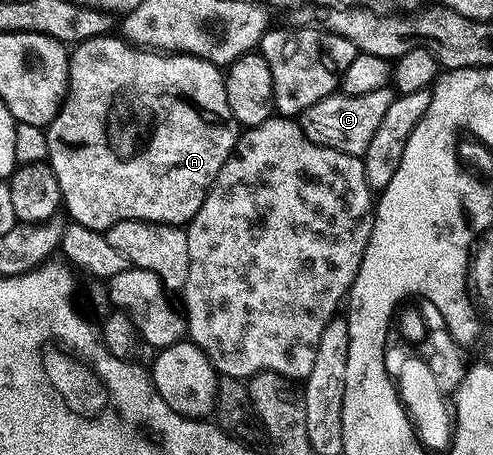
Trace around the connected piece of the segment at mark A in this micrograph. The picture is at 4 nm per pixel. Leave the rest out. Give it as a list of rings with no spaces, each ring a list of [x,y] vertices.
[[[109,33],[82,40],[71,48],[68,56],[68,93],[64,96],[59,113],[53,117],[46,128],[48,133],[46,162],[51,167],[54,177],[58,177],[63,210],[65,212],[68,210],[67,218],[71,222],[86,225],[86,229],[94,229],[101,233],[107,233],[111,227],[118,225],[118,221],[135,219],[141,219],[147,223],[187,225],[194,217],[194,213],[202,209],[202,201],[208,195],[214,177],[218,177],[222,165],[226,165],[226,161],[232,156],[236,140],[240,138],[241,128],[237,124],[234,113],[230,113],[230,101],[226,101],[225,72],[215,63],[205,59],[141,47],[117,35]]]

